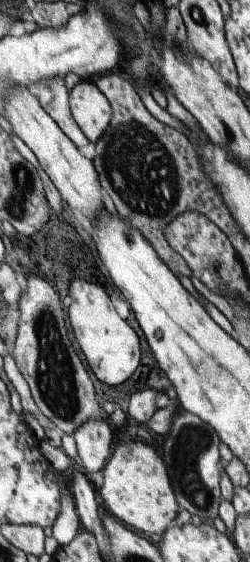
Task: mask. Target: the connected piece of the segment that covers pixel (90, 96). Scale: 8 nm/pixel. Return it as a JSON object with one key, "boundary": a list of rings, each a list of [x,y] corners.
{"boundary":[[[93,79],[81,80],[69,92],[69,106],[84,136],[95,143],[109,128],[113,108]]]}

